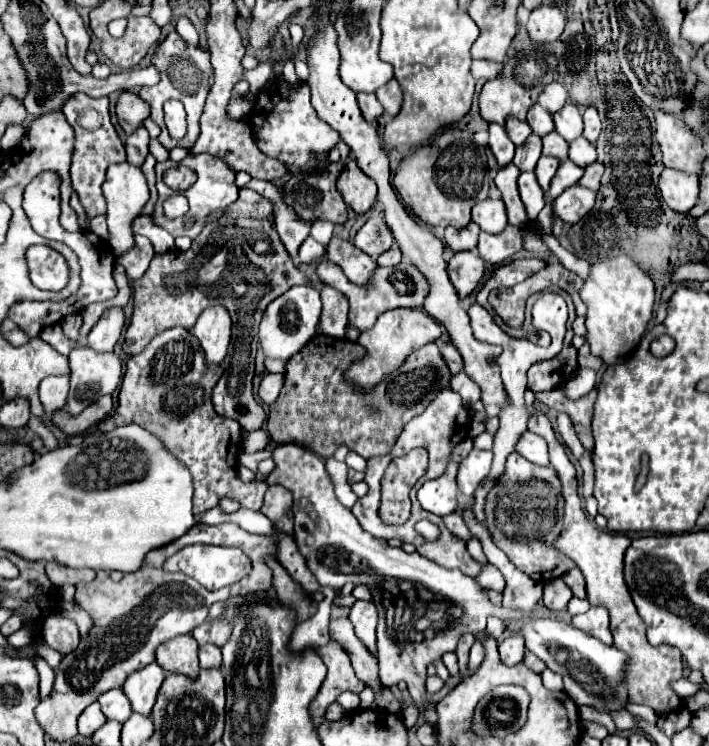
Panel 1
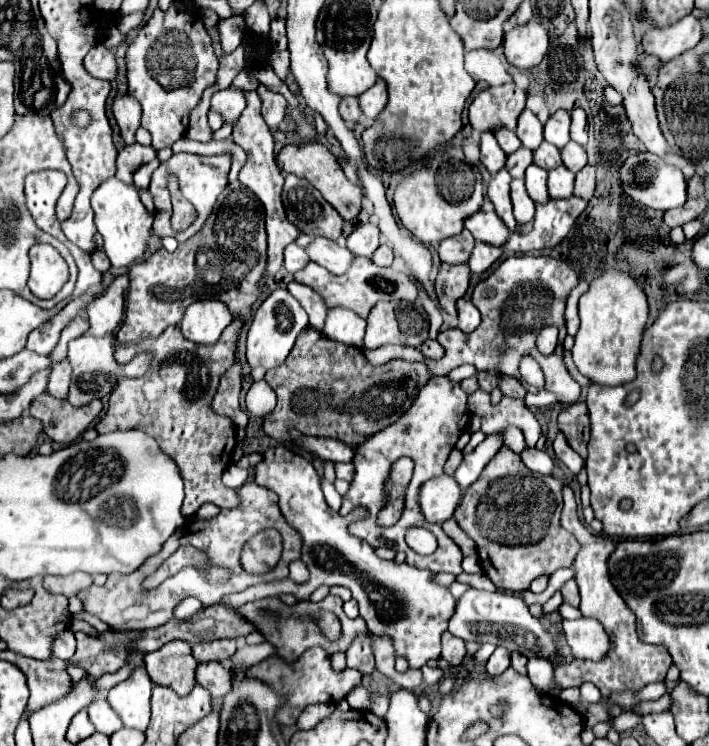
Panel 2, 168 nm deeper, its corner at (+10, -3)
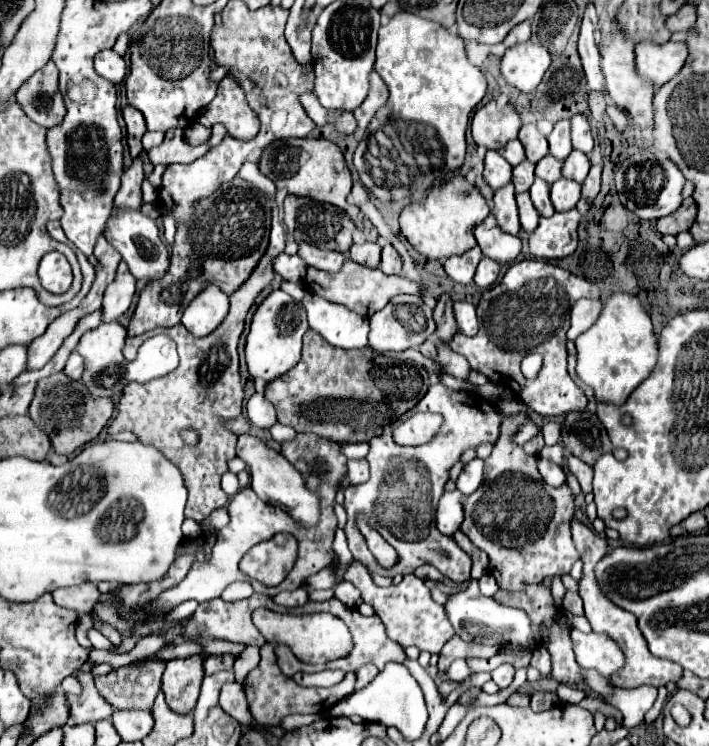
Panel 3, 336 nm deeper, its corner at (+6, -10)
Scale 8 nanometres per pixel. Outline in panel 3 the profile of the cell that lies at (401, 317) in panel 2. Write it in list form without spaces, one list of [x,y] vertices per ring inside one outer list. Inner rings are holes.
[[[398,295],[382,311],[376,311],[370,317],[370,335],[368,343],[380,353],[404,351],[408,347],[420,347],[426,339],[434,335],[432,309],[422,301],[420,295]]]

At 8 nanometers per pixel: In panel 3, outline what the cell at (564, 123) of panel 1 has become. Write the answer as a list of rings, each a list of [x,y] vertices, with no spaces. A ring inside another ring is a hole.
[[[558,121],[554,131],[548,135],[548,143],[550,143],[550,155],[556,157],[558,161],[564,161],[570,151],[572,151],[572,143],[570,143],[570,121]]]

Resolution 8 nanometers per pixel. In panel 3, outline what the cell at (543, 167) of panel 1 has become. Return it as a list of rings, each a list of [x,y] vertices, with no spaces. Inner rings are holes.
[[[536,179],[530,187],[530,199],[534,203],[534,207],[538,209],[538,213],[542,217],[548,217],[548,215],[554,215],[554,207],[552,207],[552,201],[550,201],[550,185],[542,179]]]

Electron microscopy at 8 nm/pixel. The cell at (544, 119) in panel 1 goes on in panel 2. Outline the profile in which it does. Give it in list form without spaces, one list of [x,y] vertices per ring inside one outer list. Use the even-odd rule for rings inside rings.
[[[524,110],[518,118],[518,128],[516,128],[516,134],[520,138],[520,142],[530,148],[530,150],[536,150],[540,146],[540,142],[544,140],[542,138],[542,124],[540,120],[536,118],[534,112],[530,110]]]

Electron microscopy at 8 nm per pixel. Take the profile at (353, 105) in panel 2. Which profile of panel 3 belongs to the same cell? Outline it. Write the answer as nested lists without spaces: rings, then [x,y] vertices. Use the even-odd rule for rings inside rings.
[[[334,111],[334,127],[336,131],[348,135],[348,133],[354,133],[356,129],[356,119],[352,113],[348,111]]]

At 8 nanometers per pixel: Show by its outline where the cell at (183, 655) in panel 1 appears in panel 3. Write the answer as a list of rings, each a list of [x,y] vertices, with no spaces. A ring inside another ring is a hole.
[[[200,655],[168,661],[168,667],[162,675],[162,693],[166,695],[166,703],[172,711],[178,711],[180,715],[194,711],[204,679],[202,661],[204,657]]]

